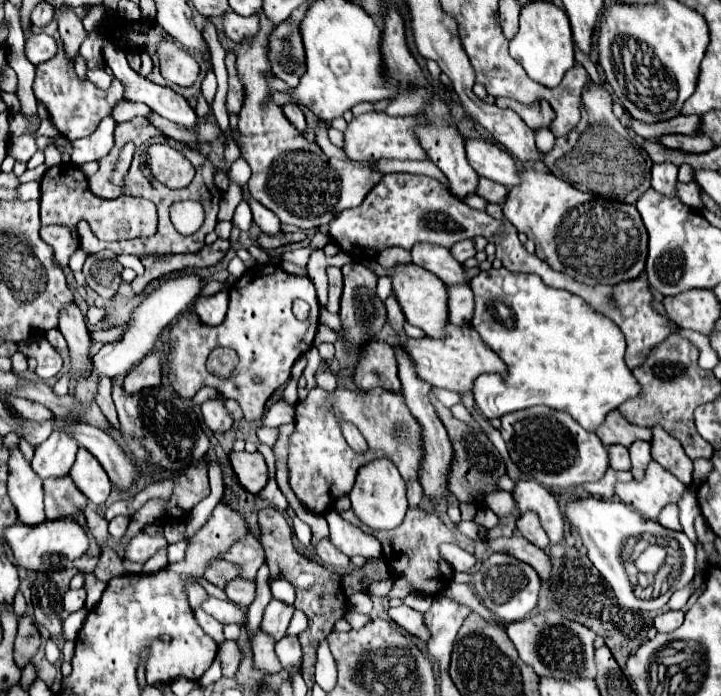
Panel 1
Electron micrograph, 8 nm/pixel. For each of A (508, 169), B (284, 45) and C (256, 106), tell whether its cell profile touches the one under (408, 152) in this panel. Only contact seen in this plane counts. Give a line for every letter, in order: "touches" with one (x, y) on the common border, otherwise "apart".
A: apart
B: apart
C: touches (361, 161)

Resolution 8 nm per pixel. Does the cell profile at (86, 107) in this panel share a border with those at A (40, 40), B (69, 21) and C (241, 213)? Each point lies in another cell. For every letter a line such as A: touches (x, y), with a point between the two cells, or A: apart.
A: touches (50, 58)
B: touches (65, 49)
C: apart

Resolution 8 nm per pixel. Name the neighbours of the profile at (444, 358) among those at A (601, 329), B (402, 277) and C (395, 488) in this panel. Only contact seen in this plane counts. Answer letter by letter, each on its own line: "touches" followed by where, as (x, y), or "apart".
A: touches (491, 350)
B: touches (438, 338)
C: apart

